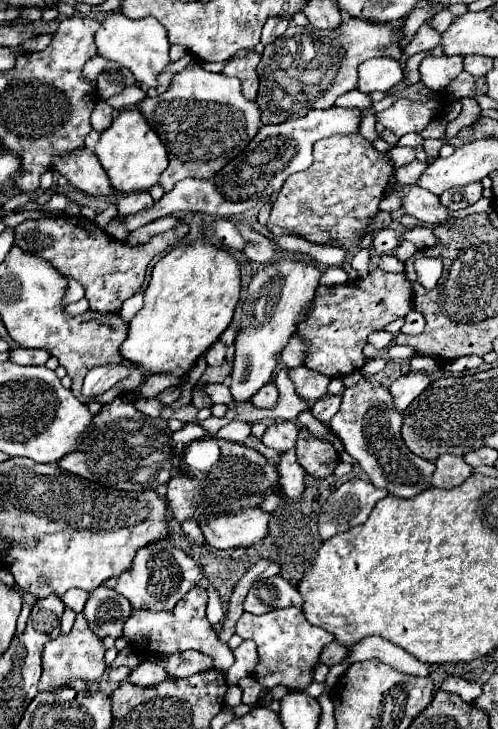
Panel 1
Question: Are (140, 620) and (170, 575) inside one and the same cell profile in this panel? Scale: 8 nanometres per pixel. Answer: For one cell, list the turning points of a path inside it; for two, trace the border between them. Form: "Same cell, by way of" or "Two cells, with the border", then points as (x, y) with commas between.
Two cells, with the border (134, 610), (149, 610), (154, 612), (172, 611), (177, 606), (177, 603), (180, 603), (181, 599), (190, 590), (193, 590), (193, 587), (199, 585)

